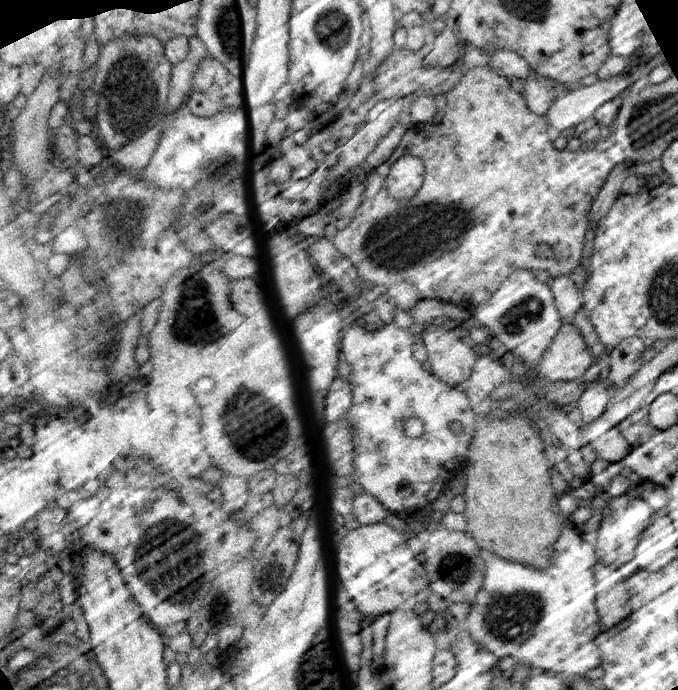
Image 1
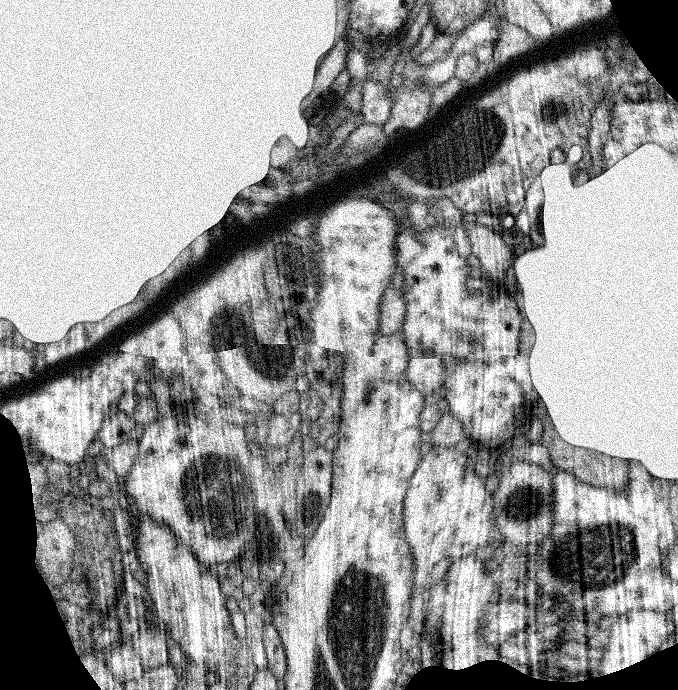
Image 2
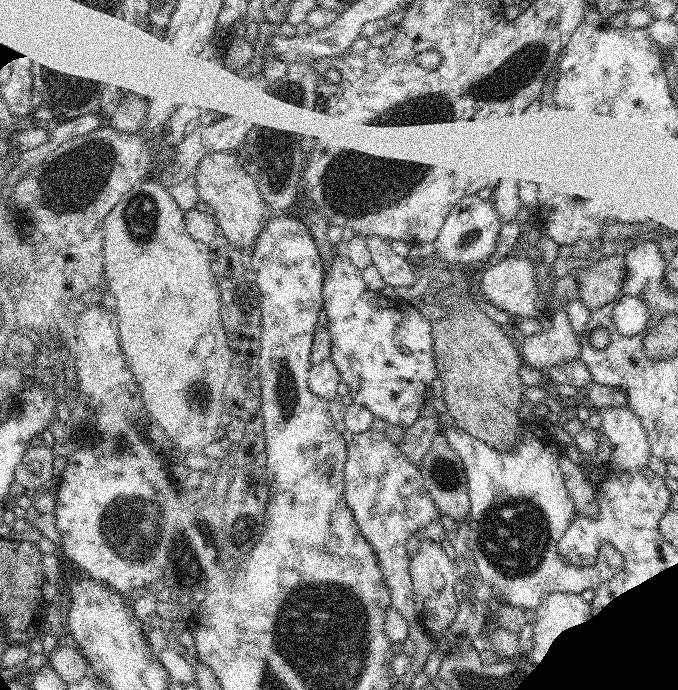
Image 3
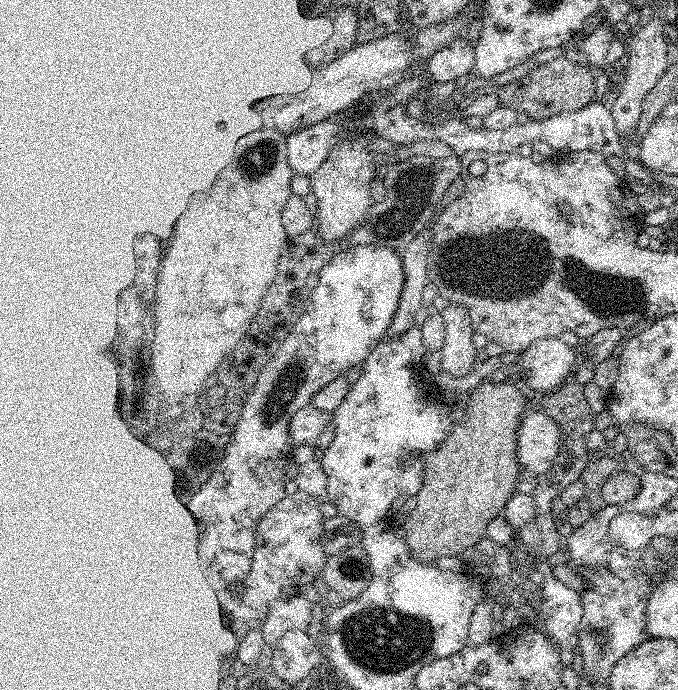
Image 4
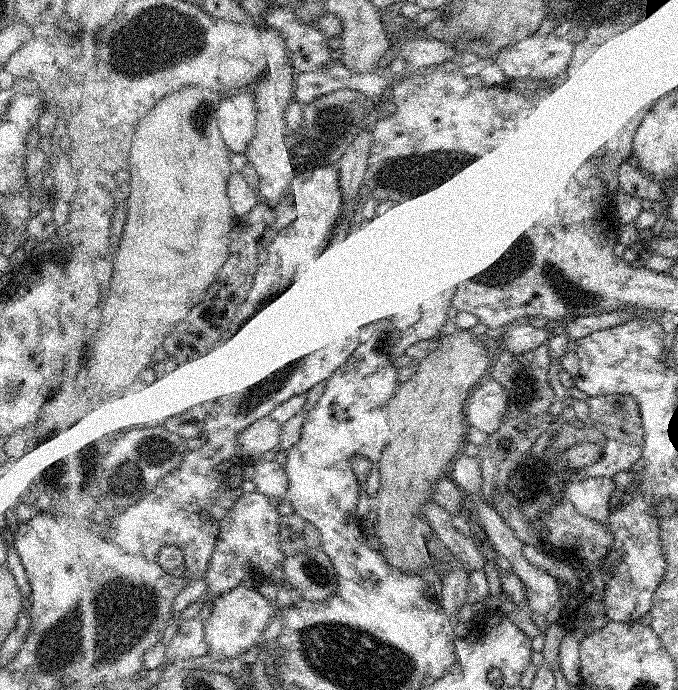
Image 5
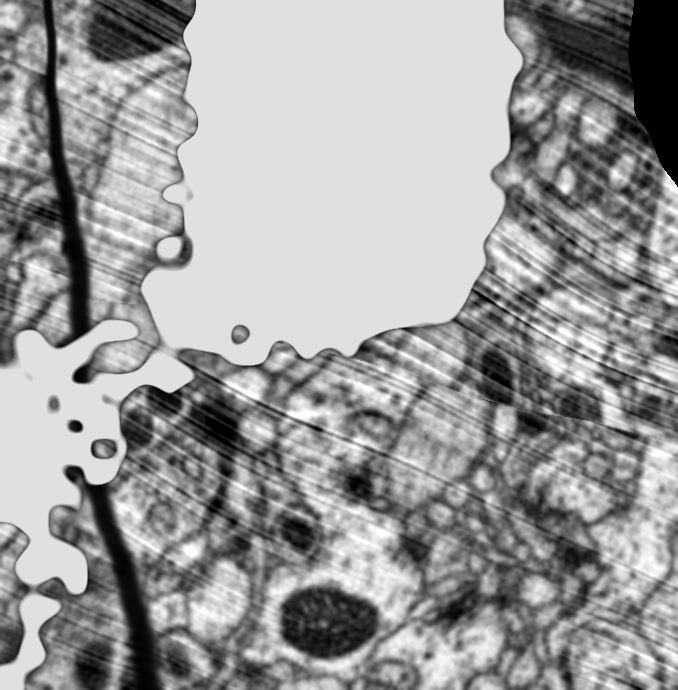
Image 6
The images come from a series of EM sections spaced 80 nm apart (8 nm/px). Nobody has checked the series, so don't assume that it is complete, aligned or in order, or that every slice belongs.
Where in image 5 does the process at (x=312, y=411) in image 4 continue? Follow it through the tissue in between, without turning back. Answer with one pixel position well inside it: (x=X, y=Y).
(x=263, y=437)

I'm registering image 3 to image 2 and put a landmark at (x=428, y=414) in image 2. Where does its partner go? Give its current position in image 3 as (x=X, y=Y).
(x=341, y=409)

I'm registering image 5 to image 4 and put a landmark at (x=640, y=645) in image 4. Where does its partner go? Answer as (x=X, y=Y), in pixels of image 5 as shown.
(x=609, y=628)

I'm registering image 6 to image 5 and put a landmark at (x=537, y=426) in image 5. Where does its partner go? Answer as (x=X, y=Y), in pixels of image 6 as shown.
(x=552, y=439)

